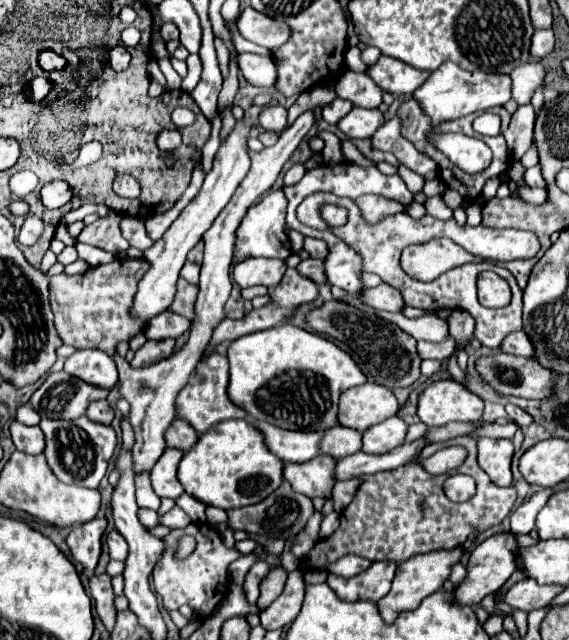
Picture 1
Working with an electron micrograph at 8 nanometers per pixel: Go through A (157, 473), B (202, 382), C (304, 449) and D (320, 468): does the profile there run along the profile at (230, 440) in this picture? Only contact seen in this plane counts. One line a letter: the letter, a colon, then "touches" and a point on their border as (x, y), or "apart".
A: touches (177, 475)
B: touches (223, 421)
C: touches (266, 444)
D: touches (283, 471)

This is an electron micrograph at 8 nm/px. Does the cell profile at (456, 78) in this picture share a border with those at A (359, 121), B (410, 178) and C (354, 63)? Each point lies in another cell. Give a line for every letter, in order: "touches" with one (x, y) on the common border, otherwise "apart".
A: apart
B: apart
C: apart

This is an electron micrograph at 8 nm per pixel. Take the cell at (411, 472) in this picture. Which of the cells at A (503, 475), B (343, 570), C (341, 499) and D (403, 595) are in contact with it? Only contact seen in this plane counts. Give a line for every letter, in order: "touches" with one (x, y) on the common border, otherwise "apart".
A: touches (485, 471)
B: touches (350, 553)
C: touches (353, 495)
D: touches (428, 552)

